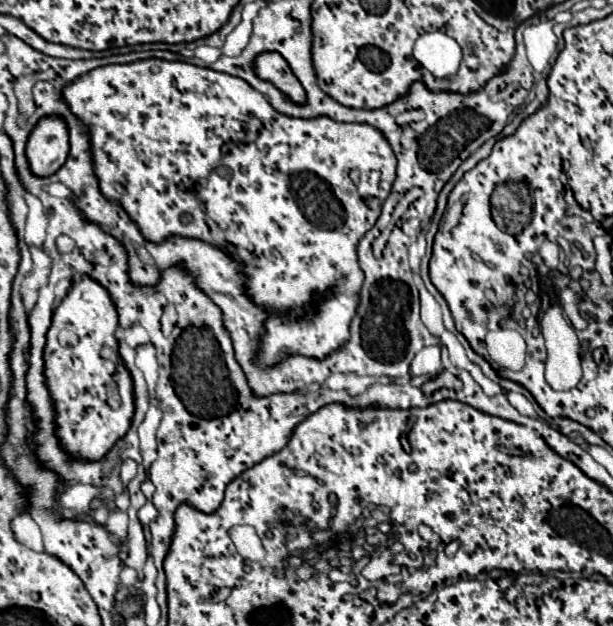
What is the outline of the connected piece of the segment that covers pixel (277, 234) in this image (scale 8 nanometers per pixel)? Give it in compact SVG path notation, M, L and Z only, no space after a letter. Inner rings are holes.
M159 58L137 60L131 64L109 64L109 66L95 68L87 74L75 78L71 84L63 86L61 96L91 136L93 174L99 182L99 190L103 192L103 196L107 196L107 200L117 202L127 212L127 216L137 224L137 228L145 240L159 244L159 242L167 240L169 236L183 236L183 238L203 240L229 254L233 254L235 250L241 248L241 250L249 250L255 256L253 262L245 264L247 296L257 306L265 308L271 314L265 320L265 326L263 326L265 332L259 336L259 348L255 352L255 360L259 366L269 368L269 366L279 364L287 356L295 356L295 354L323 360L331 352L339 350L349 340L349 324L351 324L351 318L355 316L355 310L359 304L359 290L363 284L363 272L357 264L357 244L363 238L363 234L367 230L371 230L373 224L377 222L377 218L381 214L381 206L391 192L391 184L395 180L395 168L397 168L395 154L393 154L391 146L387 144L387 138L377 128L371 128L371 124L335 122L327 116L317 116L311 120L289 118L289 116L275 112L275 108L271 108L271 104L241 78L213 72L209 68L197 68L187 62L169 62L169 60L159 60ZM251 116L261 120L261 130L259 130L255 142L243 142L243 140L239 140L239 134L245 130L245 124L249 122ZM115 184L121 184L125 188L125 194L119 194L115 190ZM303 312L313 312L313 316L303 318Z

